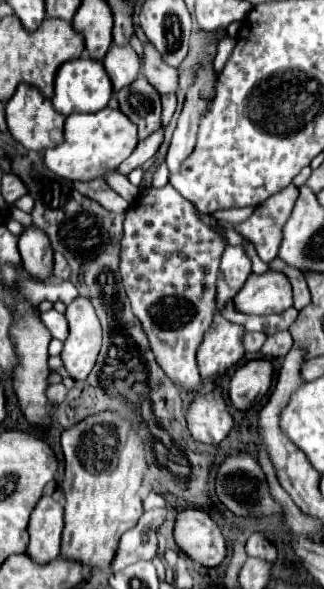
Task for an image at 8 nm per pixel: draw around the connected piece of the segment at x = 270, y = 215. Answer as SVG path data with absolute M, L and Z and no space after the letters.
M289 184L287 188L267 198L263 204L255 206L253 214L245 222L233 226L243 238L255 244L259 258L265 264L269 264L277 256L281 244L281 226L289 218L297 198L299 190L293 184Z

